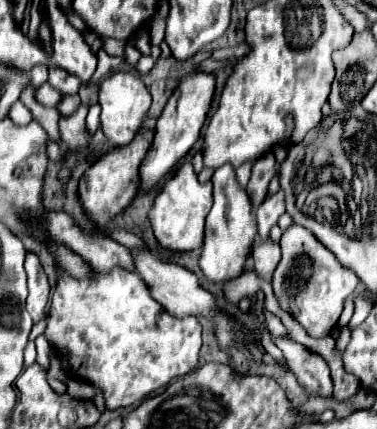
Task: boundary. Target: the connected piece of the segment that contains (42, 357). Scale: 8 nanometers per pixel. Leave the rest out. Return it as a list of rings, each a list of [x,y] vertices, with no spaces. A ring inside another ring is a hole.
[[[44,334],[40,335],[35,341],[37,358],[36,361],[47,370],[50,365],[49,361],[49,343]]]

